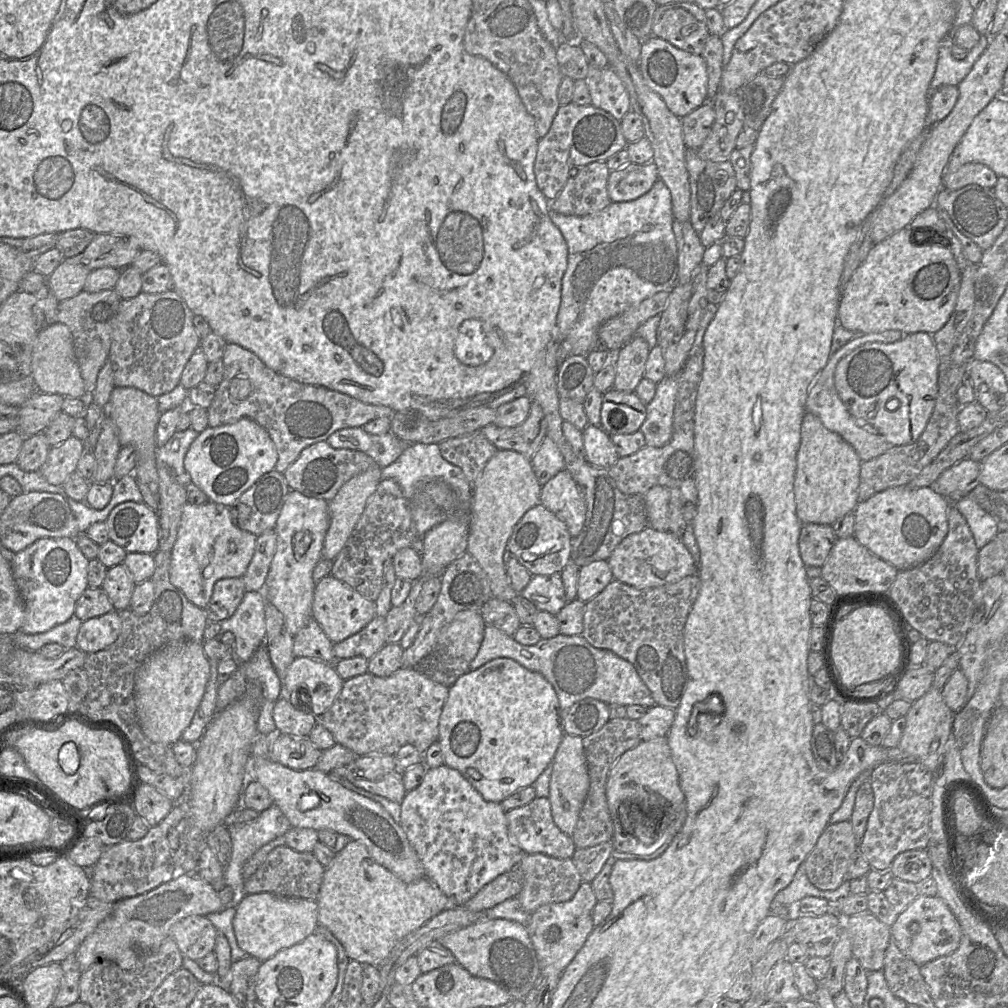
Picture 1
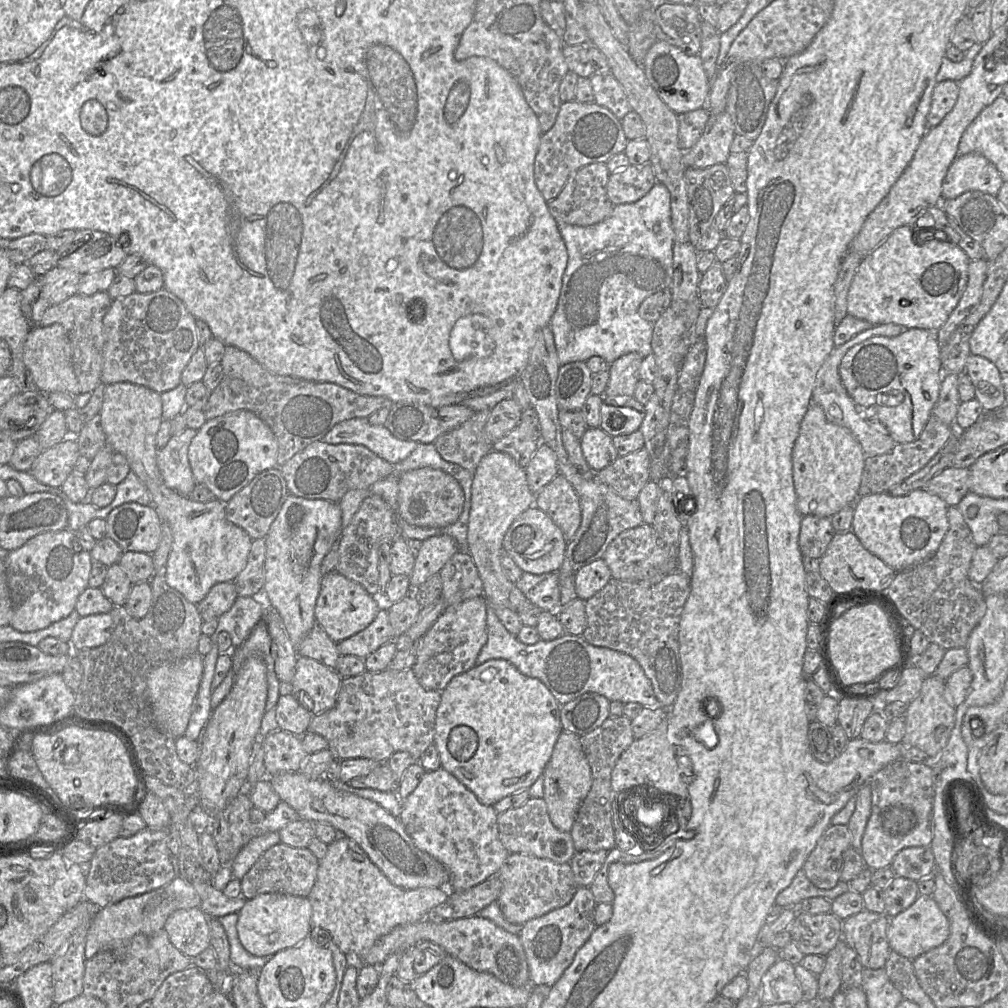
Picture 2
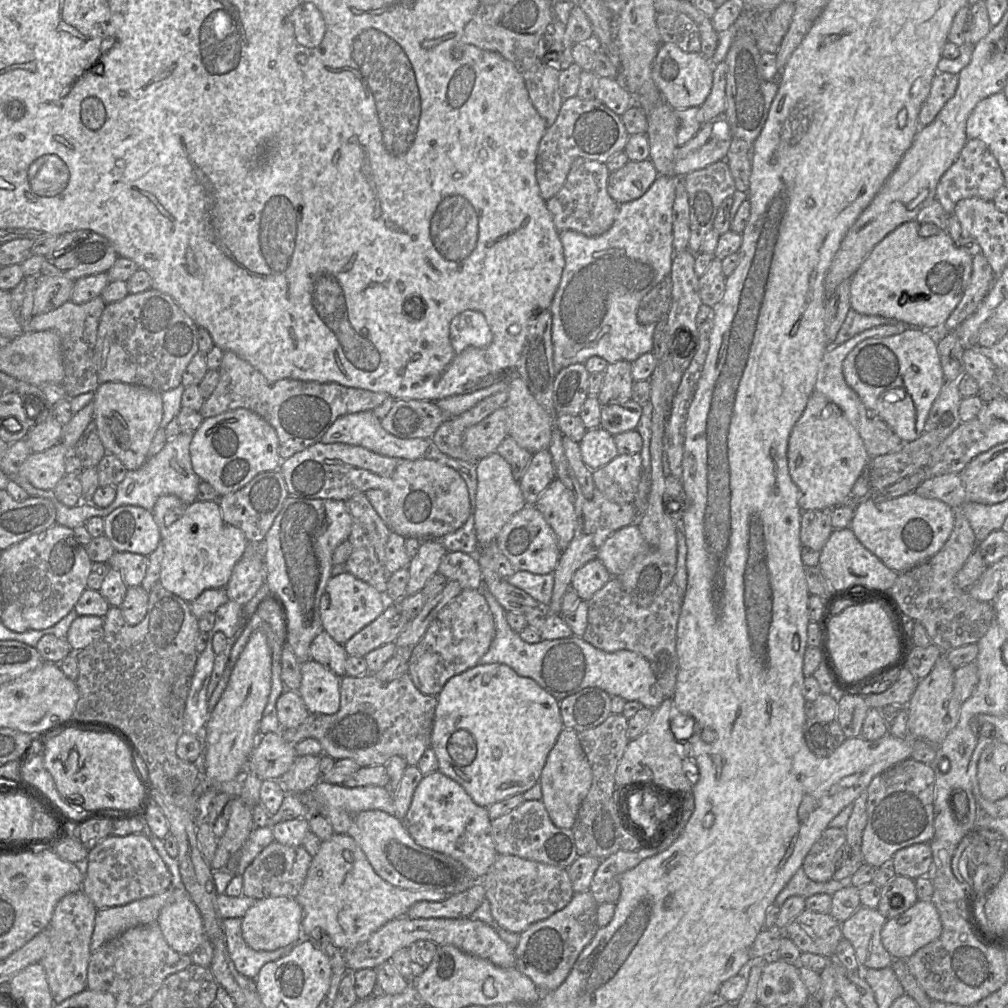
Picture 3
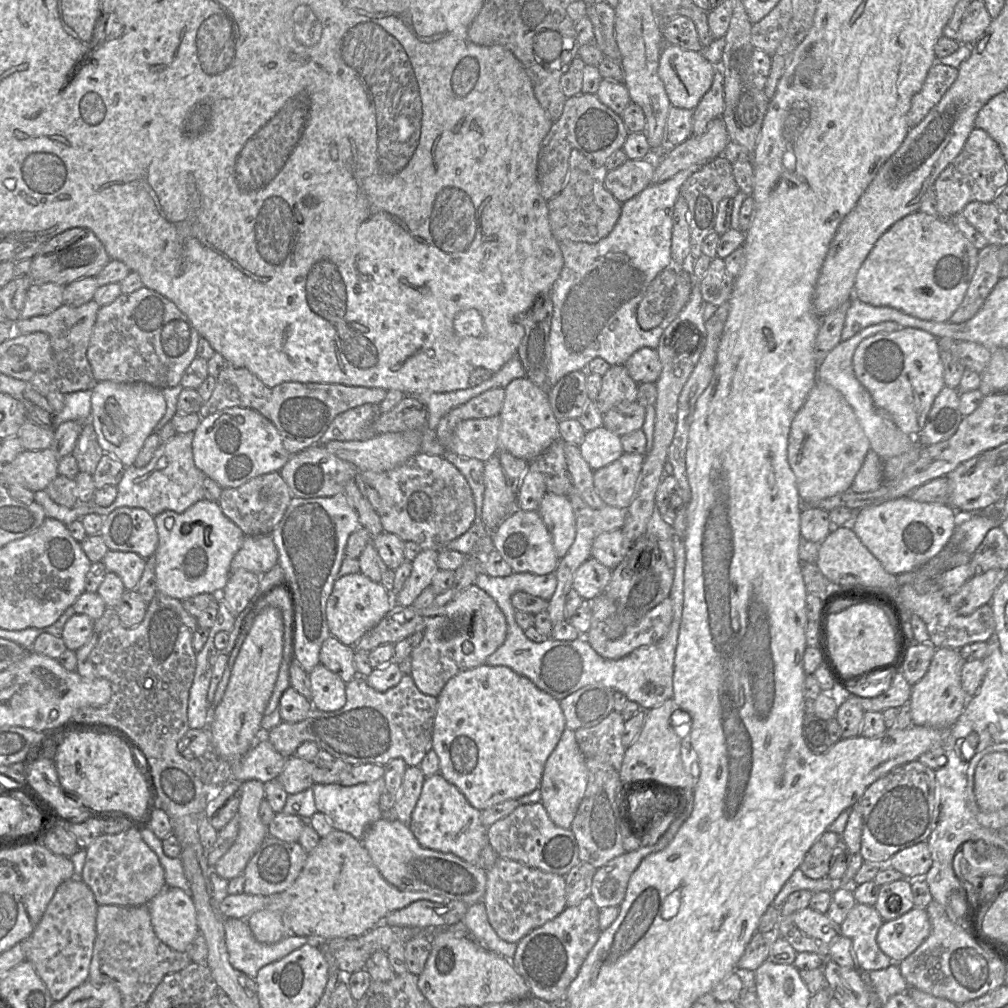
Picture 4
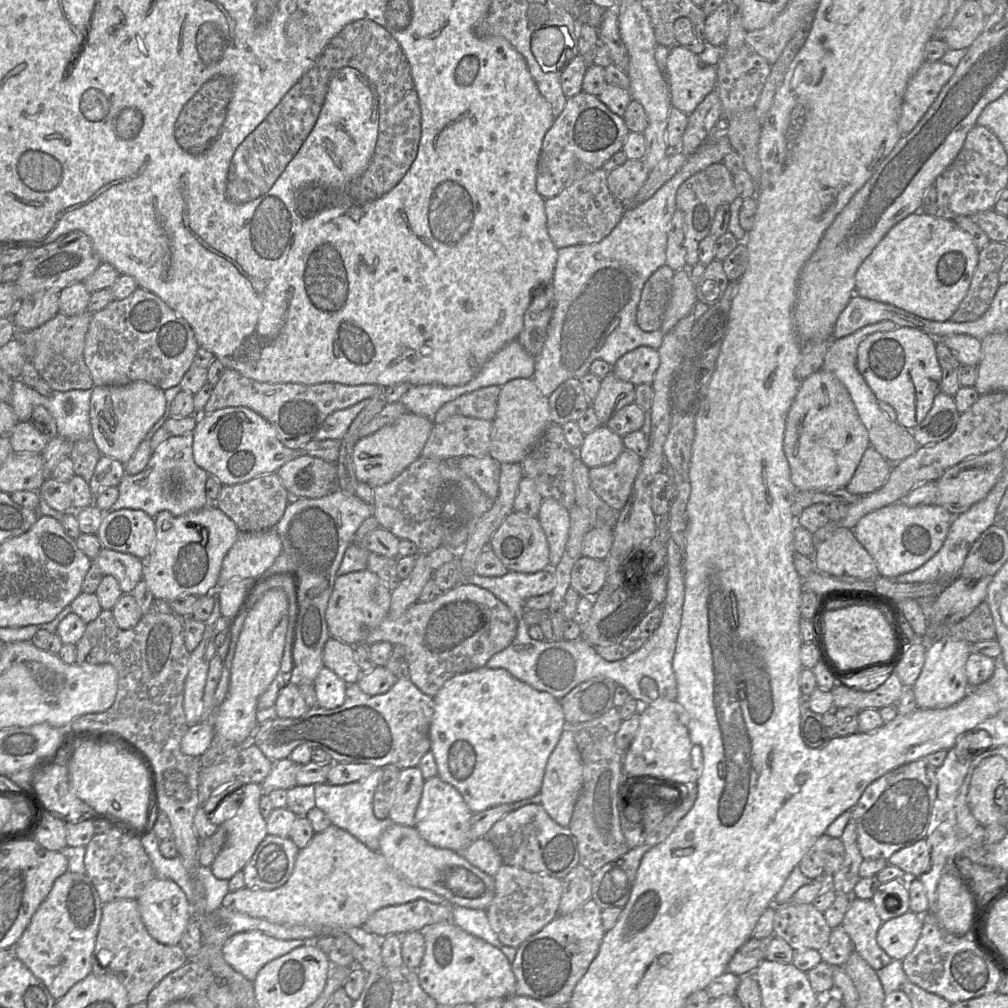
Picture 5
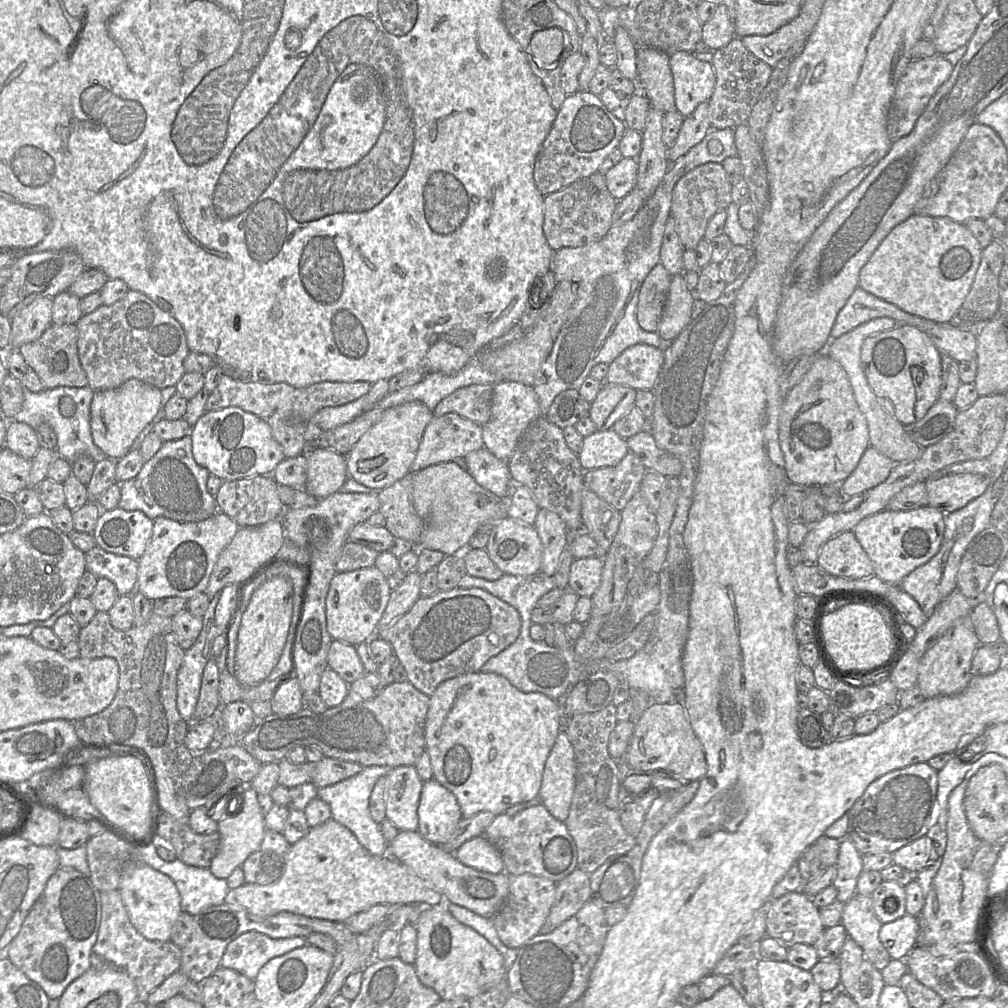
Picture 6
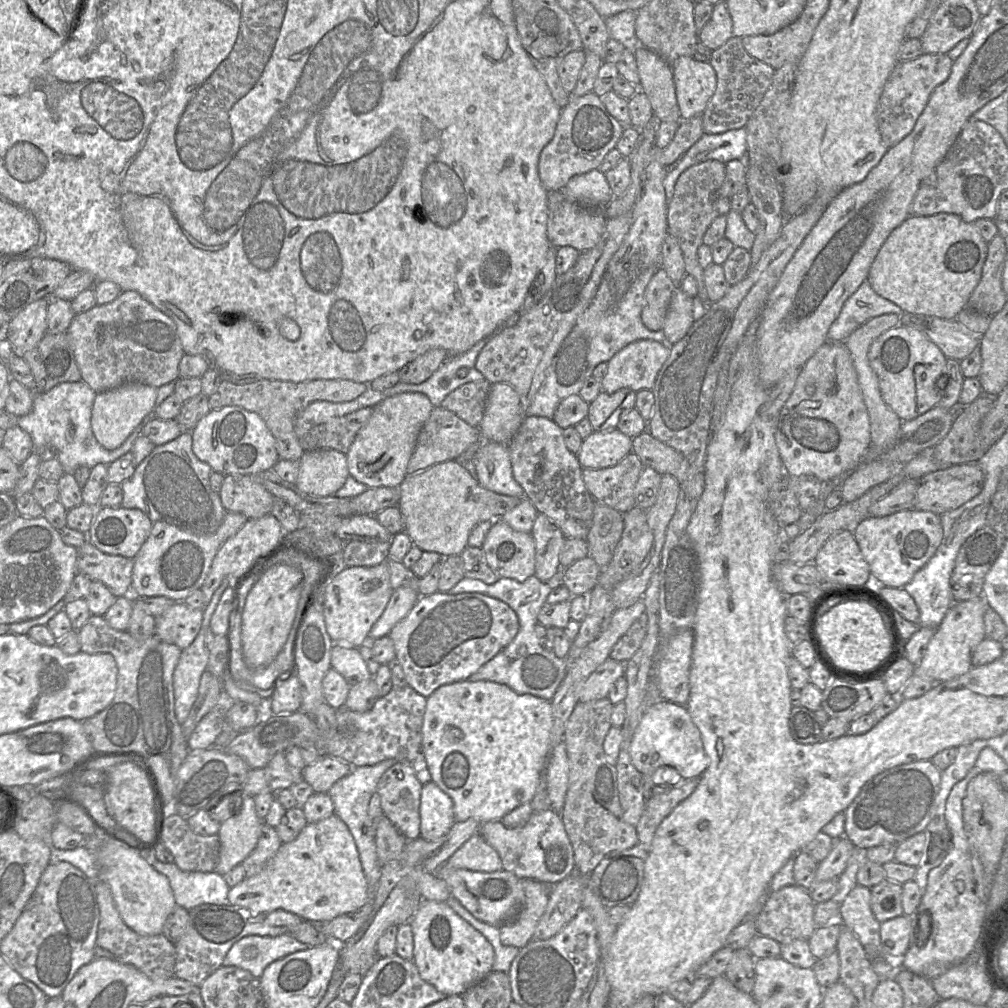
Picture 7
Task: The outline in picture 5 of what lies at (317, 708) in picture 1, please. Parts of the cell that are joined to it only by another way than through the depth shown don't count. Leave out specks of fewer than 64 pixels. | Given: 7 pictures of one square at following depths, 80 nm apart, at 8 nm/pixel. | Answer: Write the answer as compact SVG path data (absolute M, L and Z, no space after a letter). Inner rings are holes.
M325 666L320 670L313 685L319 707L335 709L344 703L347 684Z

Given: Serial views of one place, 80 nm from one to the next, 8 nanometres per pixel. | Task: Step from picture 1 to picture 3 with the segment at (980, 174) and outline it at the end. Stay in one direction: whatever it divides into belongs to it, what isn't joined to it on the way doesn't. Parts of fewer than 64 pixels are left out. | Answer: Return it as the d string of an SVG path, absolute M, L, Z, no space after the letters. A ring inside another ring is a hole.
M968 139L953 164L940 177L935 198L947 214L952 214L958 201L972 197L992 201L1002 186L1004 177L995 157L981 140Z

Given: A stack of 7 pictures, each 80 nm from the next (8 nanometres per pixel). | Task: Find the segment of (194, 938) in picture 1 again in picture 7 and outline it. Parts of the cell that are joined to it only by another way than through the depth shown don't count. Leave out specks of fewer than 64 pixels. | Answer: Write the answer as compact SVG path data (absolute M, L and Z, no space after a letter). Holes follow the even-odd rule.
M96 823L95 825L95 832L85 837L83 845L95 857L98 879L110 887L122 920L140 935L161 934L167 917L176 906L169 879L147 862L145 854L140 854L120 842L112 831L100 828Z

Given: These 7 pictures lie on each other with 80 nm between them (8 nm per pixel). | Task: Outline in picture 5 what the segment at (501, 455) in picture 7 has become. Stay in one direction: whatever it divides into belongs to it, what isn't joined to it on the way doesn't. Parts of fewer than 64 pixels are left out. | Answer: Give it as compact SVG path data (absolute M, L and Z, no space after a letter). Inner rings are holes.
M489 454L483 457L465 456L458 459L458 467L491 499L499 494L500 464Z

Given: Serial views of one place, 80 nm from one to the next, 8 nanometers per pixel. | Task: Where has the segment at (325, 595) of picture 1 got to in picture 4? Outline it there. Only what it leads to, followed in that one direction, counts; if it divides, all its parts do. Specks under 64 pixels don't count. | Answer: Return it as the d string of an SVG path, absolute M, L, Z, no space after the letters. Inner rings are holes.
M352 573L339 577L334 583L326 605L326 617L331 635L347 646L354 646L389 611L388 591L362 573Z

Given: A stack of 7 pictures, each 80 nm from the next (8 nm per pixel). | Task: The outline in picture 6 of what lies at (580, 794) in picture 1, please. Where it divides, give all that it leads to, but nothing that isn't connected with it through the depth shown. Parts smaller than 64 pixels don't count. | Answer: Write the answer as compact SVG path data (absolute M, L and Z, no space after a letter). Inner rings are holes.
M561 730L547 757L539 799L548 811L564 822L569 814L576 785L574 748L565 730Z

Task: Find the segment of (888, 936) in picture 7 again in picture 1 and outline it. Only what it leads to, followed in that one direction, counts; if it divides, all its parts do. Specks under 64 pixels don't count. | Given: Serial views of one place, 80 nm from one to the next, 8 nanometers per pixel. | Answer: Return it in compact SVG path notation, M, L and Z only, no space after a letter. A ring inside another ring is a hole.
M919 894L898 914L890 928L890 937L902 953L921 966L952 954L959 947L961 929L955 916L940 897Z

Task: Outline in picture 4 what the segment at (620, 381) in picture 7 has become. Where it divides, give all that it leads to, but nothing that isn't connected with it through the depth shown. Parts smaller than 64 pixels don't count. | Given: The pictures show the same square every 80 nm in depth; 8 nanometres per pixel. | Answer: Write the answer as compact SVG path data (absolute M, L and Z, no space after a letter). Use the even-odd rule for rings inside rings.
M644 347L633 353L624 364L634 382L655 383L661 373L661 363L656 349Z

